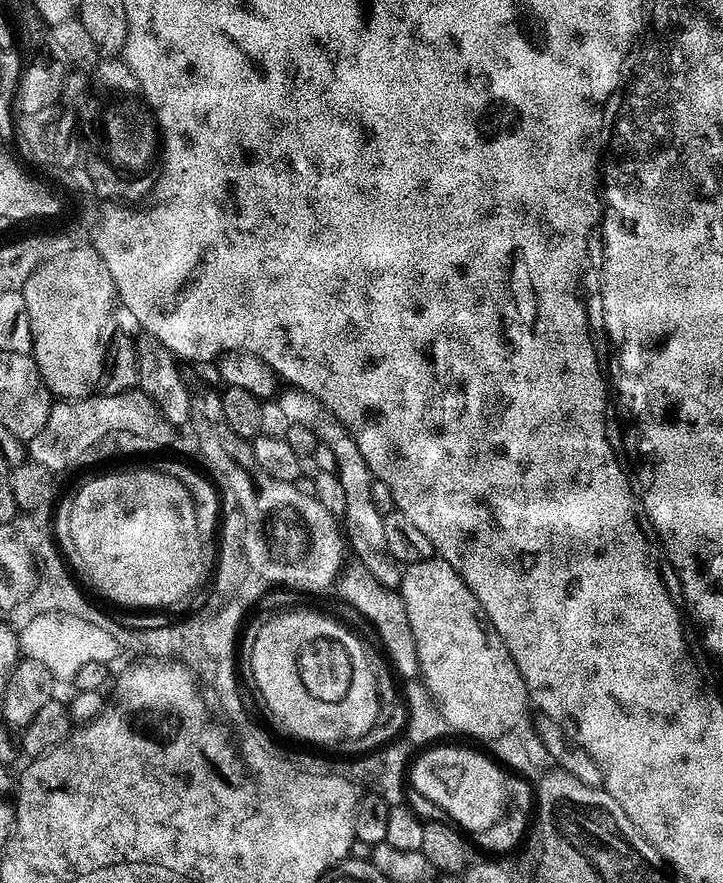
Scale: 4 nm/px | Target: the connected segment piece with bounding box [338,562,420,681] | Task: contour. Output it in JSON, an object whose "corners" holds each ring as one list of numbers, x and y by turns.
{"corners":[[352,562,341,571,338,577,338,589,340,588,339,599,348,607,356,609,369,625,373,624,376,627,376,636,380,639,380,644,383,655,386,657,393,673,401,681,416,680,420,675,420,667,418,666,418,656,416,654,416,647,414,646,414,638,410,630,410,620,406,618,406,606,402,602,399,591,383,588,378,582,374,582,374,578,370,576,370,572,359,562]]}

